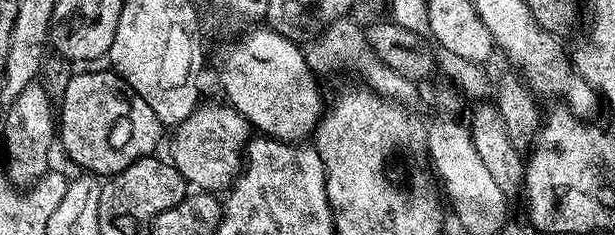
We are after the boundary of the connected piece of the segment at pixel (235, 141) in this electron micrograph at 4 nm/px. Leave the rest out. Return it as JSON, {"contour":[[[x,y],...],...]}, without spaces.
{"contour":[[[227,102],[200,103],[189,118],[174,125],[172,132],[169,159],[192,189],[212,194],[230,189],[243,167],[247,142],[253,136],[251,125],[238,110]]]}

